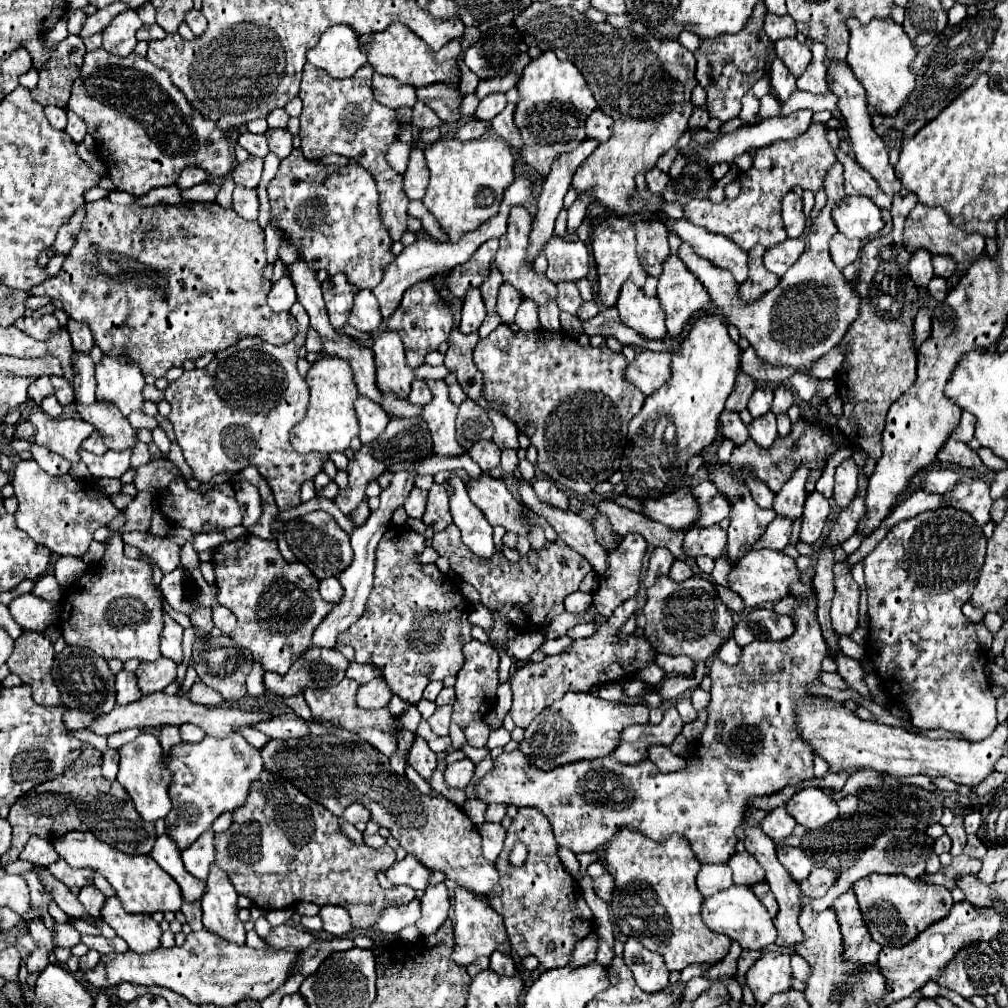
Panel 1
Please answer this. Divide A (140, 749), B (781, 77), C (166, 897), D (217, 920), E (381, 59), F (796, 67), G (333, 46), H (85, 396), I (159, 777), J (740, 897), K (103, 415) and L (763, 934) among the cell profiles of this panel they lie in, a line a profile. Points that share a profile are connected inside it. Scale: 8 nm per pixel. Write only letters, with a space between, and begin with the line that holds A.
A I
B
C
D
E
F
G
H
J L
K

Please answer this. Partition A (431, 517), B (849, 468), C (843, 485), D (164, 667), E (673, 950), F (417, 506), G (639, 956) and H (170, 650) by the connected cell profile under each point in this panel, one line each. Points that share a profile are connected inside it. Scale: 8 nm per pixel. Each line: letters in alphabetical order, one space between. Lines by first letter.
A
B C
D
E
F
G
H

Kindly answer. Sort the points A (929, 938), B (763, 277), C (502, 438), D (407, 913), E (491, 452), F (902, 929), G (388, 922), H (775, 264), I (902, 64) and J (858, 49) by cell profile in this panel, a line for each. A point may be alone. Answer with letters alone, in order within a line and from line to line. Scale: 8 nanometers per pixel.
A
B
C
D G
E
F
H
I J

